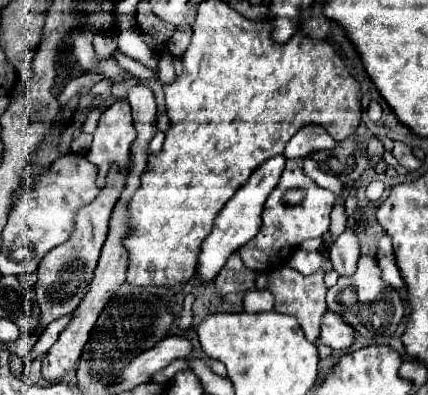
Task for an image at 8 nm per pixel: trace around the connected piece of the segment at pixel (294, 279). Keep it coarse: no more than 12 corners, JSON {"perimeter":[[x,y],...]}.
{"perimeter":[[272,272],[274,310],[298,320],[308,342],[326,314],[324,272]]}

